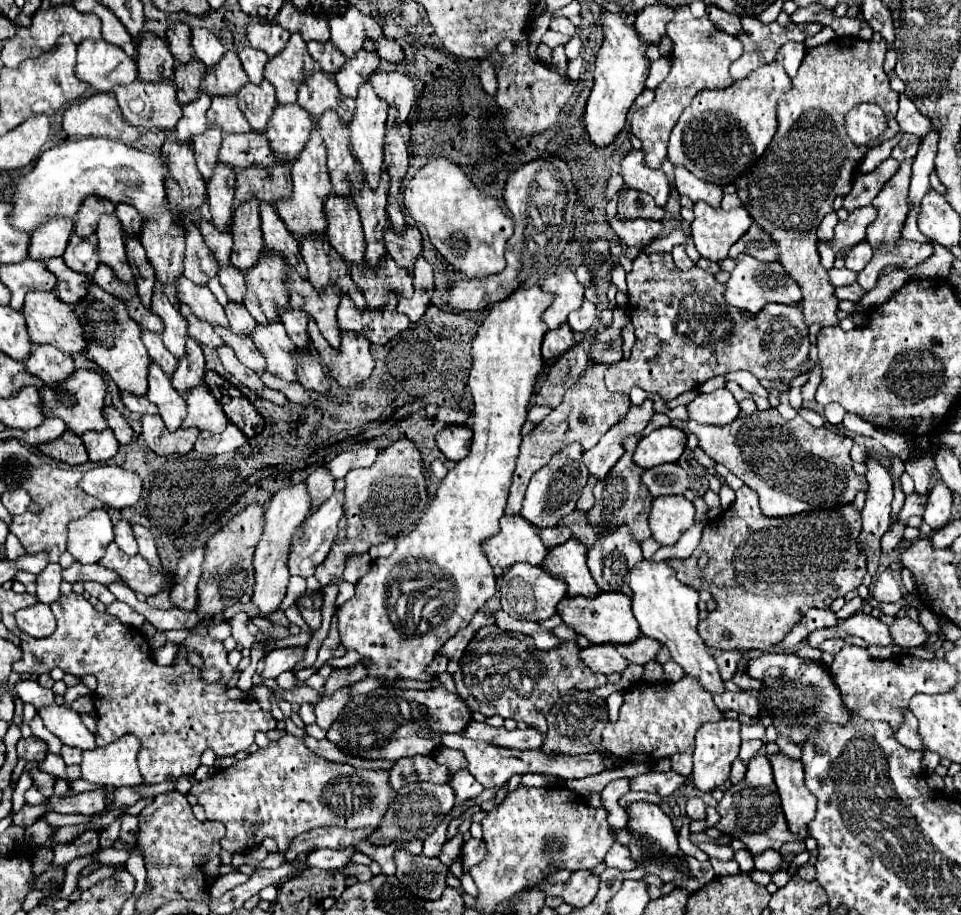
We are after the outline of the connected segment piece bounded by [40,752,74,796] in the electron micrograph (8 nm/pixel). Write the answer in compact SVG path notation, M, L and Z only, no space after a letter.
M49 752L44 761L42 762L40 769L47 773L53 774L58 778L65 779L69 784L69 789L65 795L74 795L70 787L71 782L69 781L69 778L66 774L66 764L60 756Z

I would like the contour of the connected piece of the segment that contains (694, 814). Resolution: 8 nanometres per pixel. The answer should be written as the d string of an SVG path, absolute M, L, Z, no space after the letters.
M699 797L689 799L689 801L687 801L687 815L689 815L689 819L703 821L703 819L707 817L707 813L705 813L705 803L703 803Z

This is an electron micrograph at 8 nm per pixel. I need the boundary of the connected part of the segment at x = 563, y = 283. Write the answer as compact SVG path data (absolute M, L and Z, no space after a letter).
M569 269L557 271L555 275L547 277L541 287L543 287L543 291L553 295L553 303L541 315L541 319L545 321L545 325L549 329L561 327L561 323L567 321L567 315L571 311L581 309L583 287L577 283L573 271L569 271Z

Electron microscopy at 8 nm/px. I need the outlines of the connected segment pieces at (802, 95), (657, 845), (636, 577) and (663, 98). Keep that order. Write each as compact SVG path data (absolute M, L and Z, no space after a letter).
M835 37L835 41L813 47L807 51L797 77L793 79L791 91L787 91L779 99L779 129L769 143L765 155L757 161L753 167L753 173L747 173L737 179L737 195L747 207L749 215L753 217L755 223L759 223L779 245L779 263L785 267L785 271L801 285L805 301L801 303L803 313L805 313L805 323L813 325L819 323L823 327L829 325L839 325L837 319L837 303L839 299L833 295L835 287L829 283L827 271L819 263L817 255L817 227L821 219L833 211L833 199L837 195L847 195L851 191L855 171L859 169L861 159L865 157L867 149L873 145L869 143L867 147L857 147L847 131L845 131L845 115L857 107L859 103L875 103L885 111L887 117L887 131L881 135L881 141L891 139L897 131L899 125L895 121L897 113L897 99L899 93L895 93L889 87L889 77L883 71L883 61L885 61L887 45L885 41L863 41L859 37Z
M639 801L639 803L631 803L627 811L629 811L627 827L631 829L633 835L629 843L629 851L639 867L645 867L649 873L659 875L665 883L675 883L675 887L683 887L689 893L699 891L703 885L715 879L715 871L709 861L697 861L695 857L687 857L685 853L681 853L671 819L657 805Z
M643 559L629 573L629 587L633 591L633 615L641 627L641 633L665 645L673 661L679 663L687 675L697 679L705 691L711 691L711 695L725 691L723 679L717 671L717 663L709 655L707 645L697 633L699 593L693 587L687 587L685 583L677 581L675 571L665 561L653 563L647 559Z
M681 7L673 21L667 25L667 35L673 41L673 67L669 77L655 89L655 101L643 109L637 109L631 117L631 133L641 139L645 165L649 169L659 169L667 157L669 135L681 115L681 111L691 103L691 99L703 89L725 89L733 83L729 79L729 67L735 59L743 55L741 41L719 31L709 19L693 19L689 7Z

